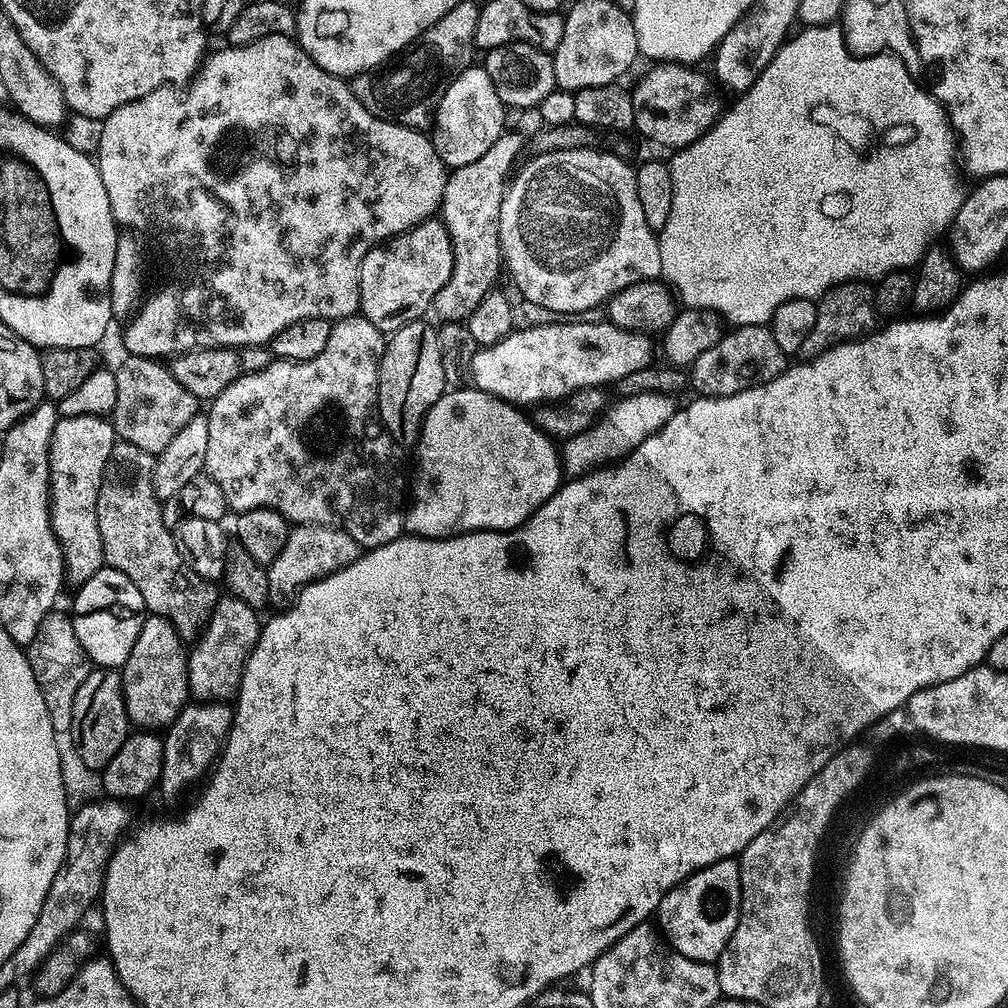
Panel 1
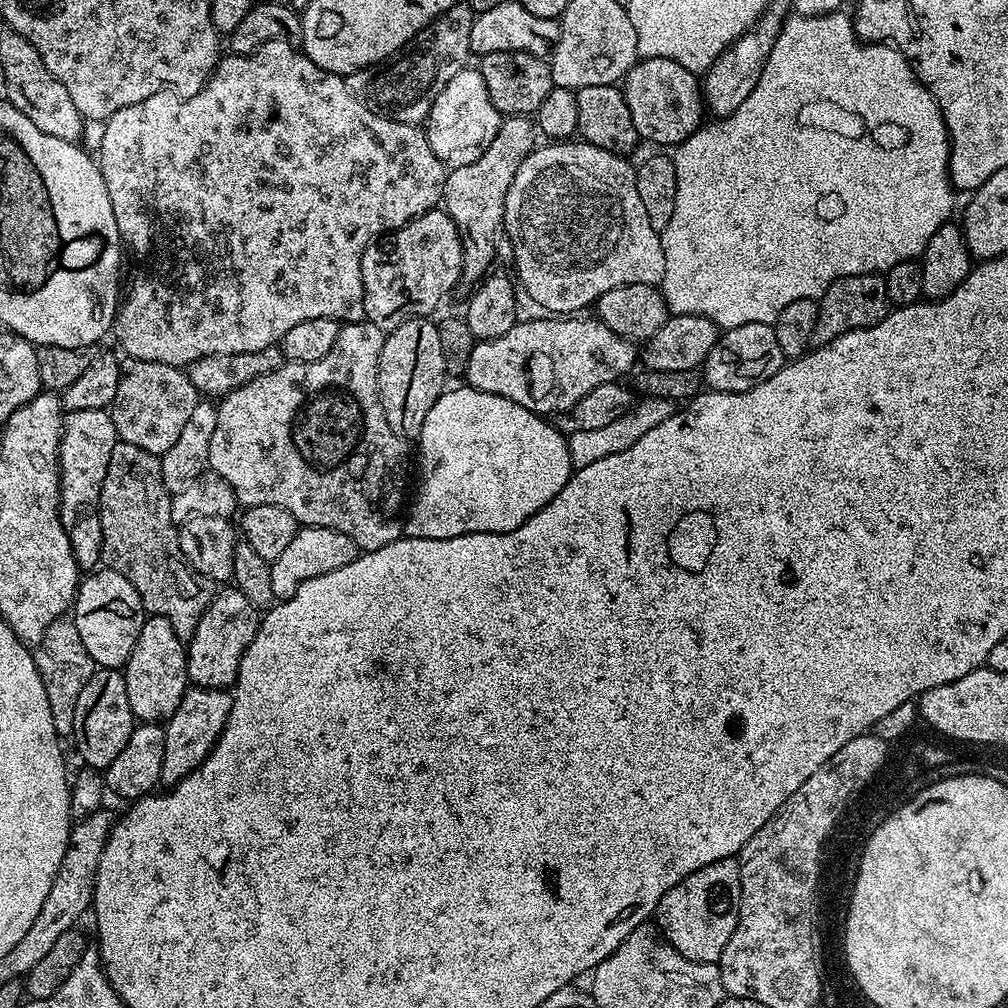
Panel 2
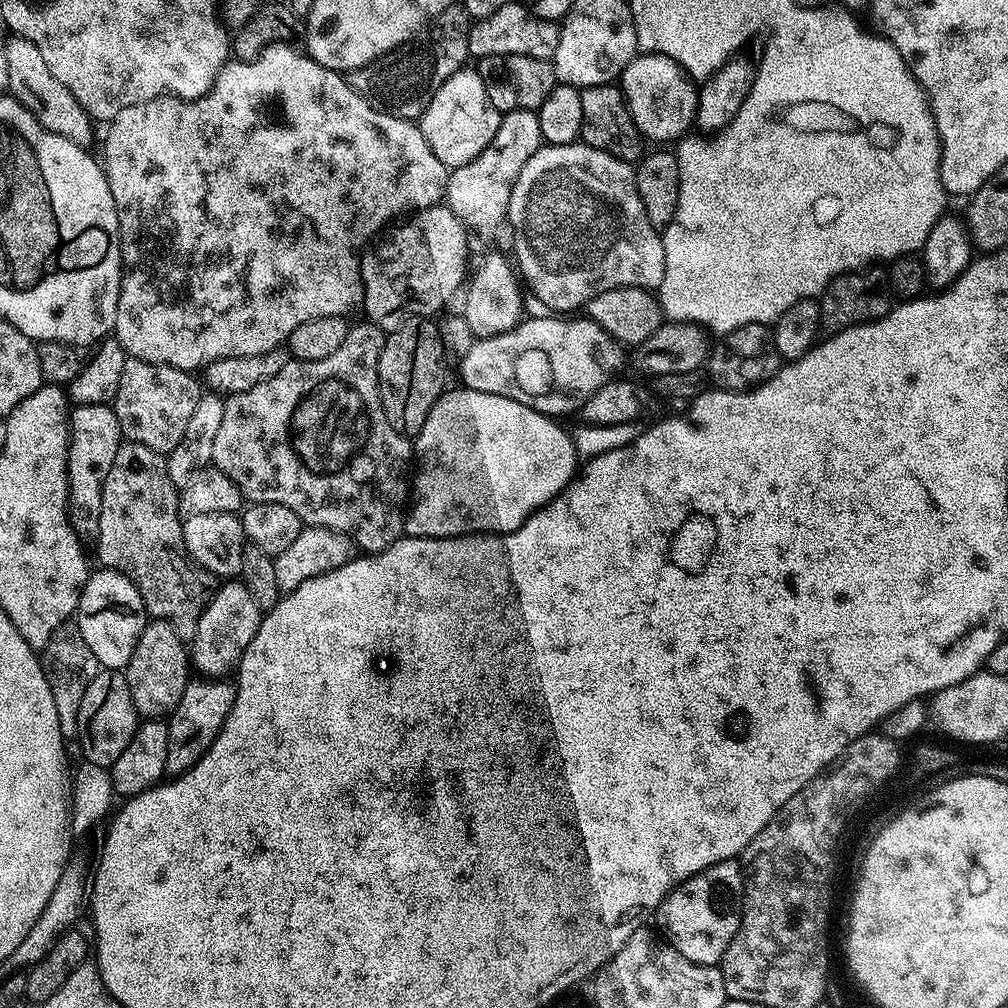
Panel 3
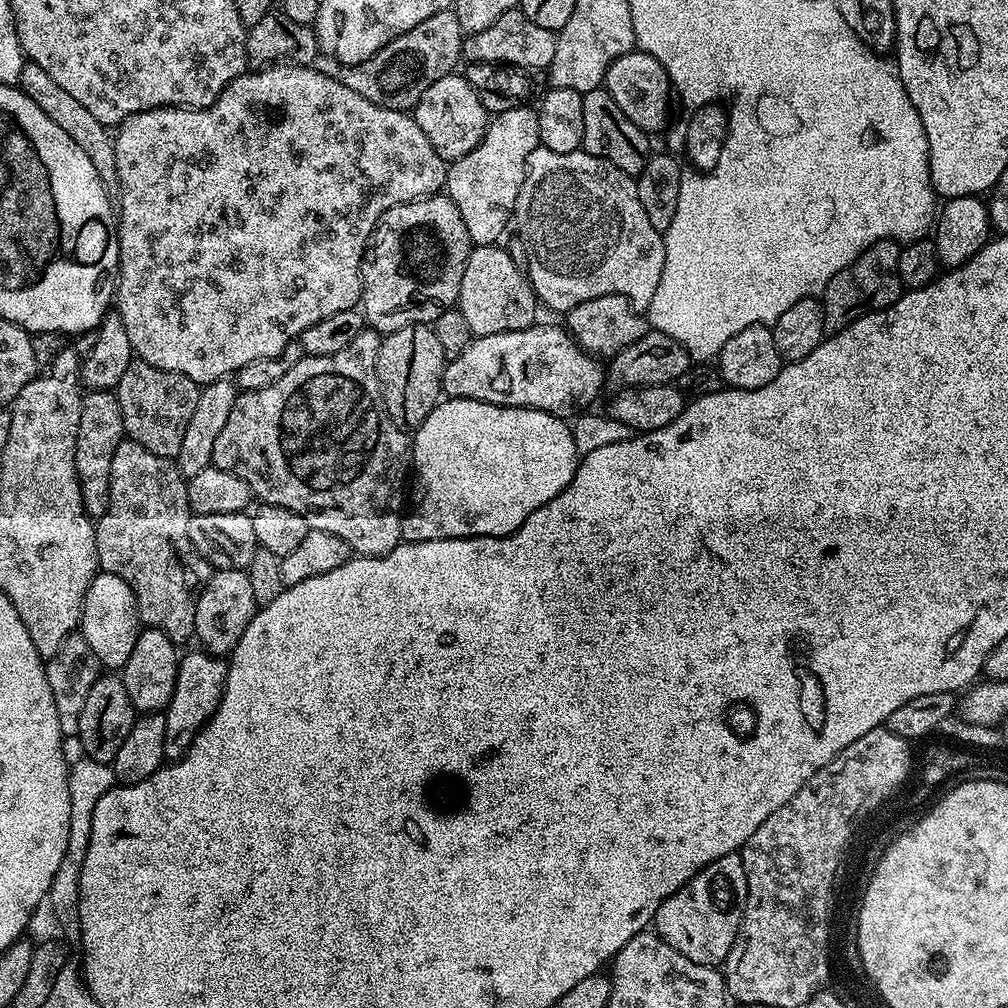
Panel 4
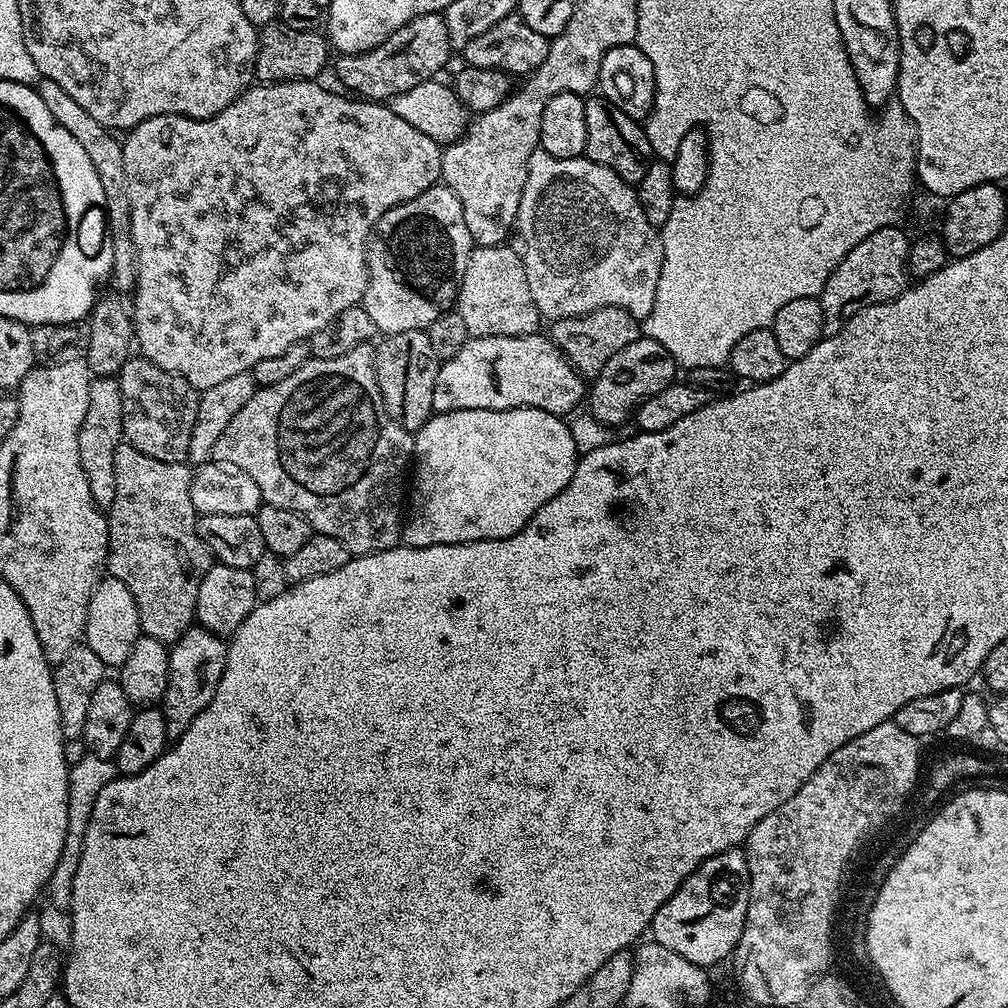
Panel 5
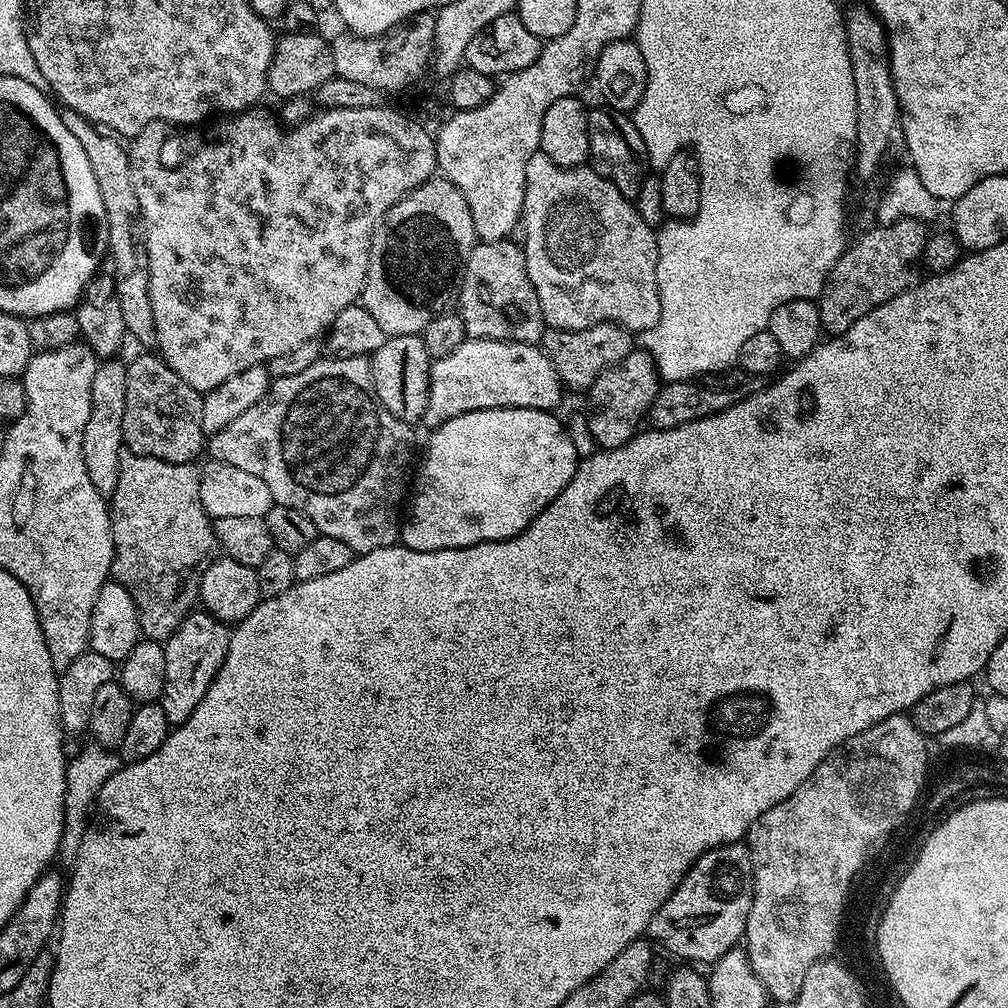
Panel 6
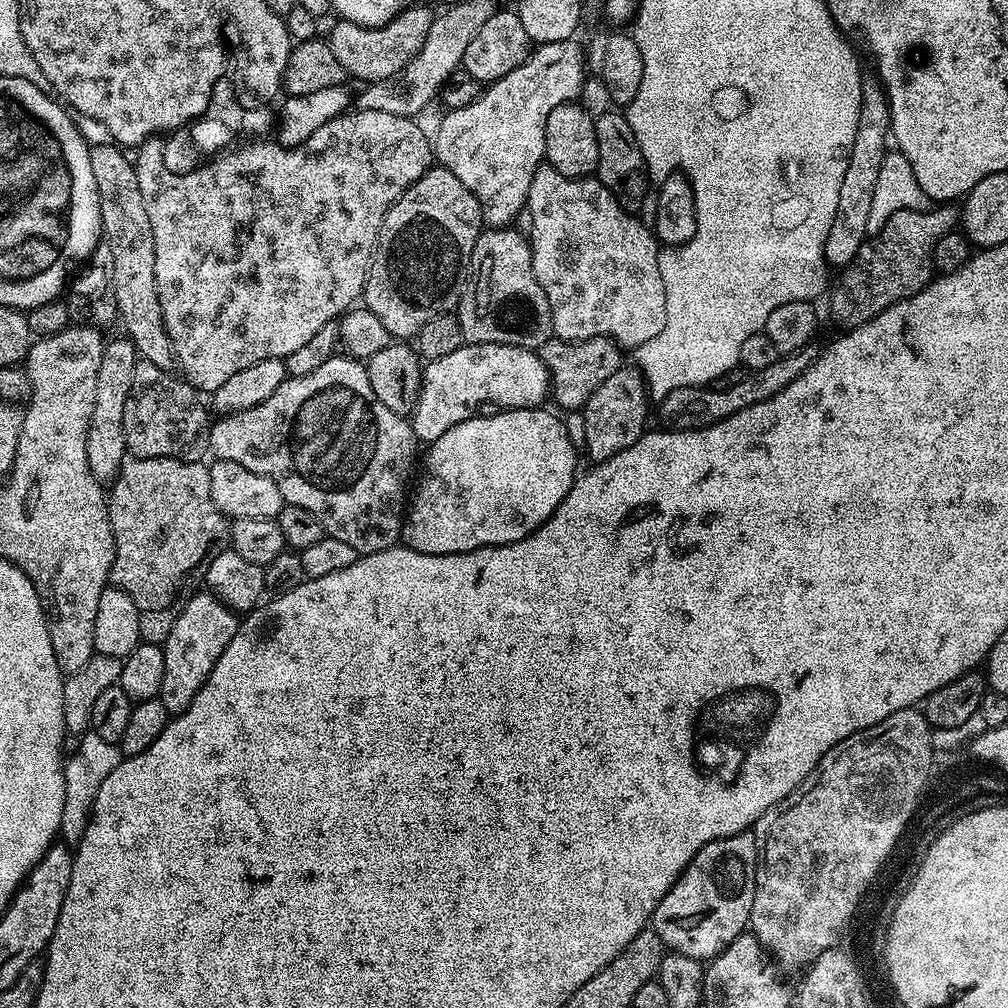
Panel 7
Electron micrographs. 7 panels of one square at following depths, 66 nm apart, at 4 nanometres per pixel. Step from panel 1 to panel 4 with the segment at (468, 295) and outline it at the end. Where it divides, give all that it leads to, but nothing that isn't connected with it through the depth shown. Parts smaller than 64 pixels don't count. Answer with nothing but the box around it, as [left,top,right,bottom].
[446,106,540,226]

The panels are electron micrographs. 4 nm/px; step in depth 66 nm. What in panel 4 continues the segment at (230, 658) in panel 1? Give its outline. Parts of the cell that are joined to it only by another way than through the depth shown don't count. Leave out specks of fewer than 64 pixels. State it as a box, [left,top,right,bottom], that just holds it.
[194,570,258,657]

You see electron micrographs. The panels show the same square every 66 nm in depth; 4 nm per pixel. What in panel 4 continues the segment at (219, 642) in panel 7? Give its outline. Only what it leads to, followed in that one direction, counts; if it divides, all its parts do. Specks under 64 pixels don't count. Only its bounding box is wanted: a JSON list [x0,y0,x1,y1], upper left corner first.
[163,650,228,761]

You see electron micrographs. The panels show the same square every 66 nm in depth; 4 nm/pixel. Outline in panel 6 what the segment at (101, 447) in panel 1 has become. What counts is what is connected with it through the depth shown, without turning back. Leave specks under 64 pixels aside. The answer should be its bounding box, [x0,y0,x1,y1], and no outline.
[82,359,126,498]

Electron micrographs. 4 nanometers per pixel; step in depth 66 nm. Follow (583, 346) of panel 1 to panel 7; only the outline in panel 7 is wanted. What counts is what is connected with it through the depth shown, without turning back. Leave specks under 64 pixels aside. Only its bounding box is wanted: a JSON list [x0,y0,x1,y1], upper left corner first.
[410,343,550,445]

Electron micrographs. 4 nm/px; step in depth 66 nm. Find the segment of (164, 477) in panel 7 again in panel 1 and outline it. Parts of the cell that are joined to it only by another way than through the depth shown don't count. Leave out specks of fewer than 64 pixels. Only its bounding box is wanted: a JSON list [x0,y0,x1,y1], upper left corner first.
[98,440,218,642]

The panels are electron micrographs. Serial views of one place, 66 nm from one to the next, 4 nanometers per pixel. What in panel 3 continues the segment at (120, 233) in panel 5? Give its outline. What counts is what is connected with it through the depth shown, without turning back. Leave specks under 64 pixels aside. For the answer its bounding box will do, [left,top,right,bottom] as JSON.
[6,35,94,149]

